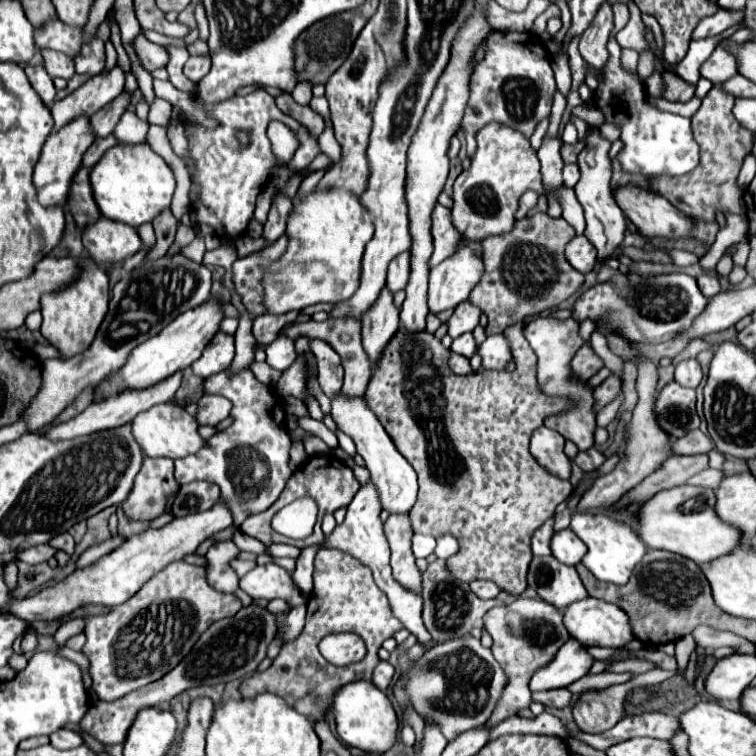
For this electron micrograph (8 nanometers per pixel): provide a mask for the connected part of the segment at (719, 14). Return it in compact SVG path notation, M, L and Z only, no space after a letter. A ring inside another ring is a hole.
M718 9L714 15L704 17L704 19L696 25L696 29L694 29L694 33L692 33L692 41L720 35L720 33L726 31L728 27L740 23L740 21L742 21L742 15L744 15L744 13L732 13L732 11Z

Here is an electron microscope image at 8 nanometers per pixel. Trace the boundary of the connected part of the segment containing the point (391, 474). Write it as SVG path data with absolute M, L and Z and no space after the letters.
M342 393L332 399L332 419L336 421L338 429L350 435L358 447L358 453L364 459L366 469L370 471L372 485L378 491L378 499L384 511L390 515L408 515L410 509L416 503L416 493L418 493L418 483L416 483L416 471L404 457L400 457L398 449L392 445L392 439L376 419L376 415L364 405L364 399L348 399Z

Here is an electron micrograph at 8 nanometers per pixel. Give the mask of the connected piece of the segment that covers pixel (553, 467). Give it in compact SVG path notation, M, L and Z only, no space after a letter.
M548 427L536 429L532 433L530 453L550 475L560 479L570 477L570 459L564 455L564 437L560 433Z

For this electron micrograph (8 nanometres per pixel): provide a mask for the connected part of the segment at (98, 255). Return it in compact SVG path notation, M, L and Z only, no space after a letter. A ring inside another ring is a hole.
M100 217L96 225L86 225L82 243L86 253L98 265L122 263L142 247L142 241L134 227L120 221L108 221L106 217Z

